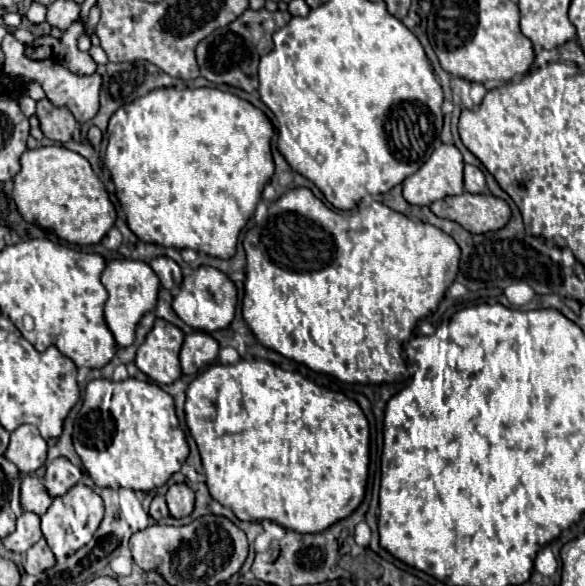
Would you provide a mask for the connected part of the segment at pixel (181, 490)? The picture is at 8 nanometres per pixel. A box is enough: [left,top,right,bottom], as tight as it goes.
[166,484,194,518]

